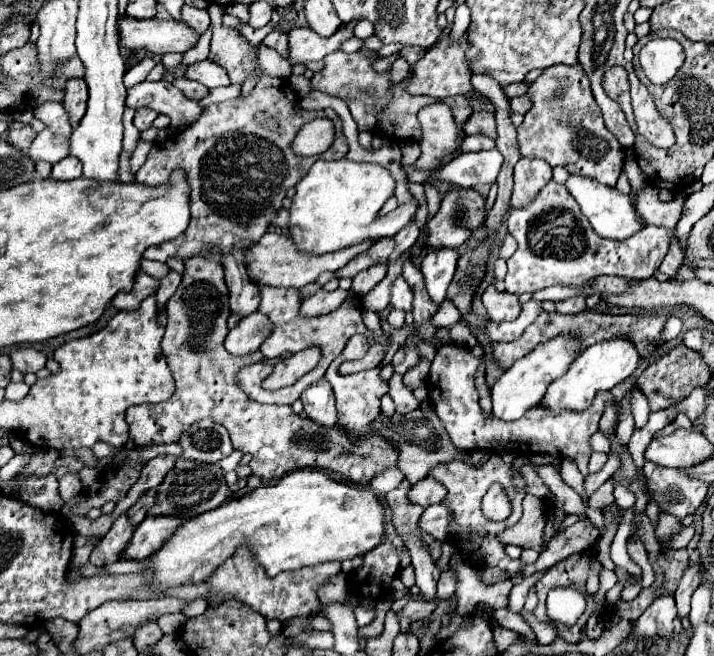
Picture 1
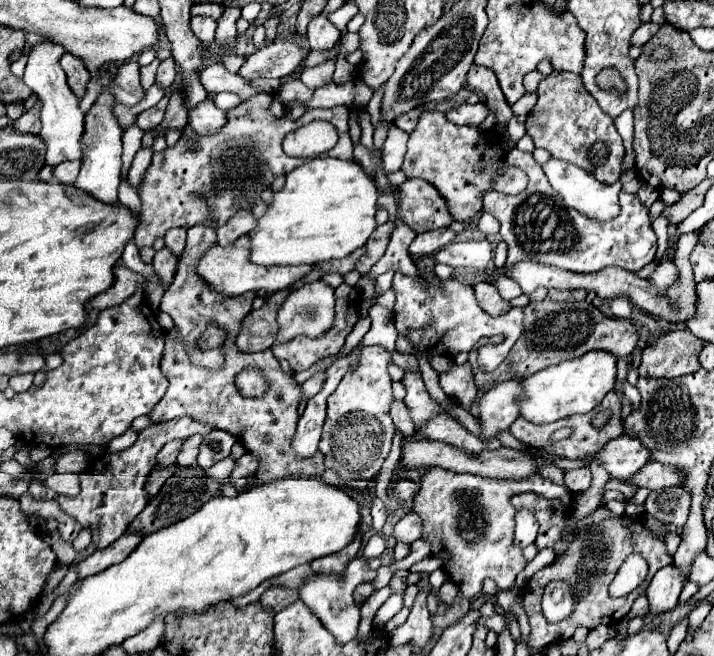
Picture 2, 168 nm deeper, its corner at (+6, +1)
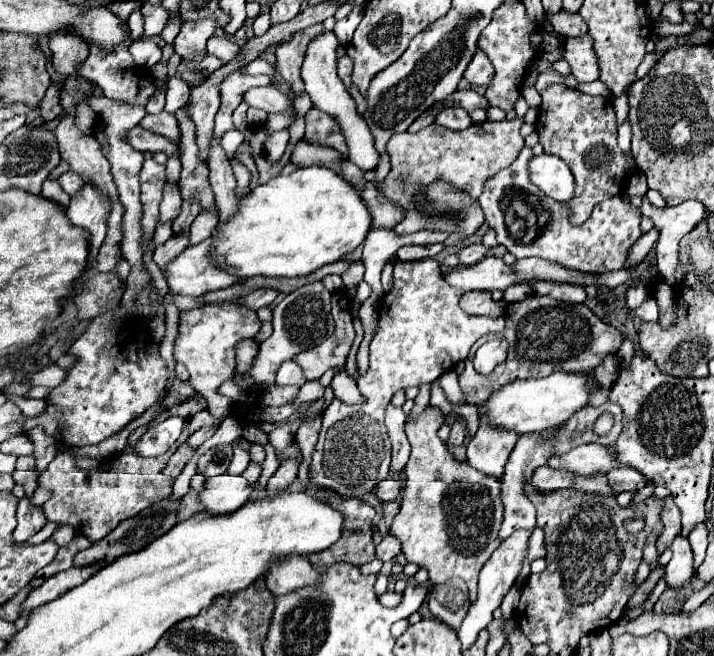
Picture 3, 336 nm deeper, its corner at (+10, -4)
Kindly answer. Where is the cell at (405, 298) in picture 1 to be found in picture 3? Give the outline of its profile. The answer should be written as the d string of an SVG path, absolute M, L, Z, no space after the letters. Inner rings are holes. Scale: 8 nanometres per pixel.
M436 259L424 261L396 261L394 263L394 287L390 293L382 295L378 305L378 331L370 343L370 367L358 379L358 389L366 397L364 405L346 405L340 399L334 399L330 407L322 415L322 431L320 439L314 447L310 461L310 483L322 489L336 491L342 497L362 497L370 493L378 481L388 477L390 465L390 439L384 425L384 409L390 403L392 395L398 389L406 389L410 385L422 385L436 381L442 373L452 369L454 364L466 360L470 347L482 335L502 333L504 317L472 317L466 315L458 307L458 299L462 293L458 289L448 287L442 273L438 271Z

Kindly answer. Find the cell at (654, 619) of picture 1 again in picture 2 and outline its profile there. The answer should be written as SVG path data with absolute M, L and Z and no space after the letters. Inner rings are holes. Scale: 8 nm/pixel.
M674 564L658 570L646 590L648 596L648 604L650 604L650 612L652 614L664 614L670 612L676 602L678 596L682 592L682 580L680 580L680 572L676 572Z

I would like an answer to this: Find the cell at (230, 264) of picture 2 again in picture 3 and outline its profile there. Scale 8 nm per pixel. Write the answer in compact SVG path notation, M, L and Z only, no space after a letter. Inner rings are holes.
M210 241L186 247L178 257L174 257L164 269L168 289L174 295L192 295L200 297L208 291L218 291L228 285L234 285L238 279L222 269L216 269L210 261Z

